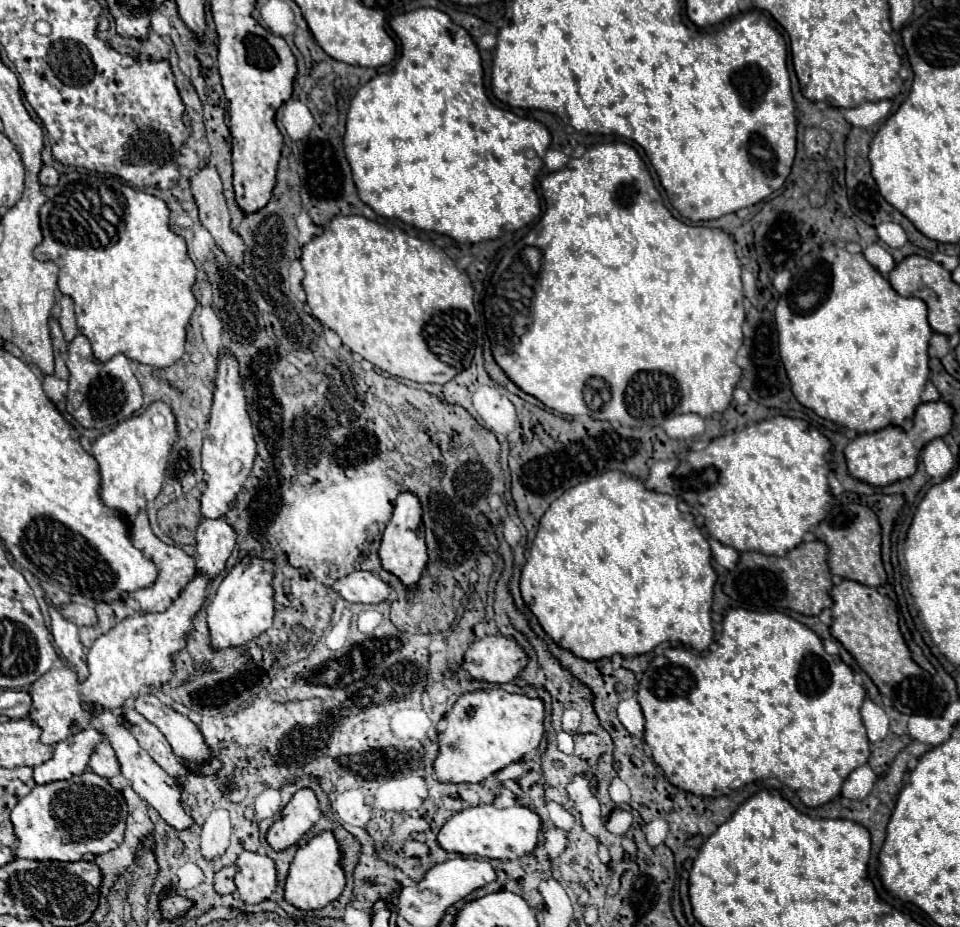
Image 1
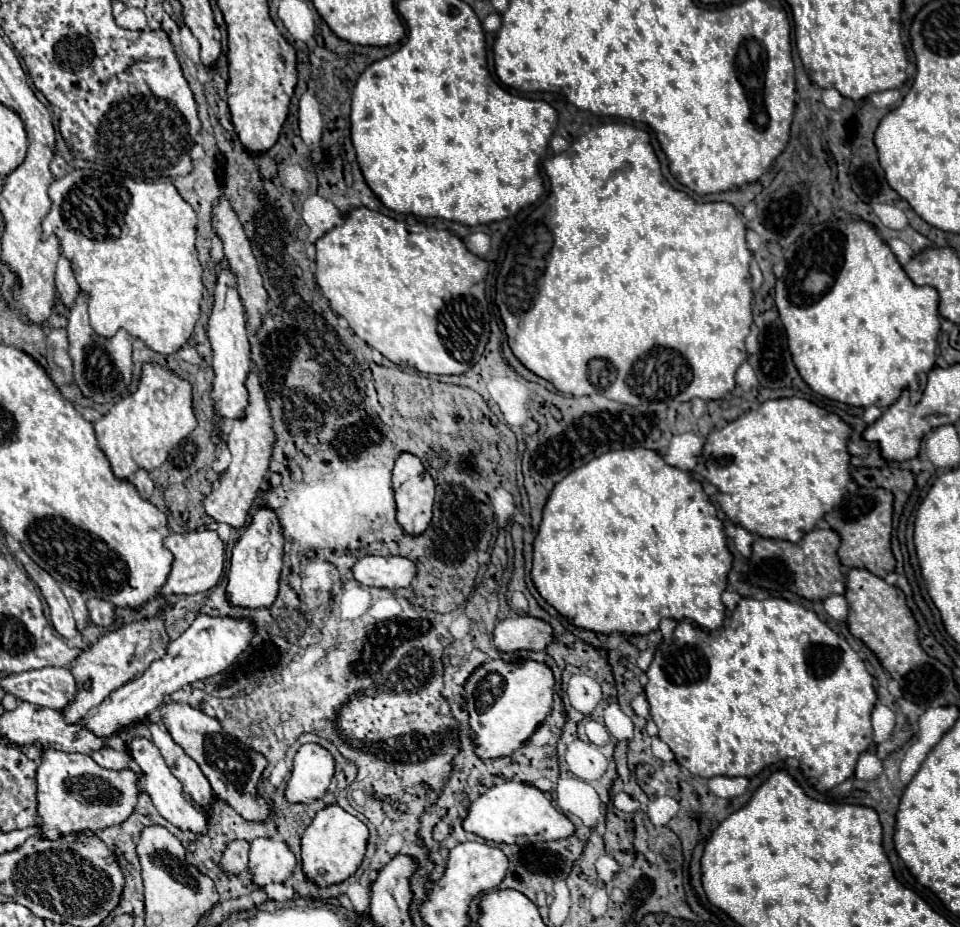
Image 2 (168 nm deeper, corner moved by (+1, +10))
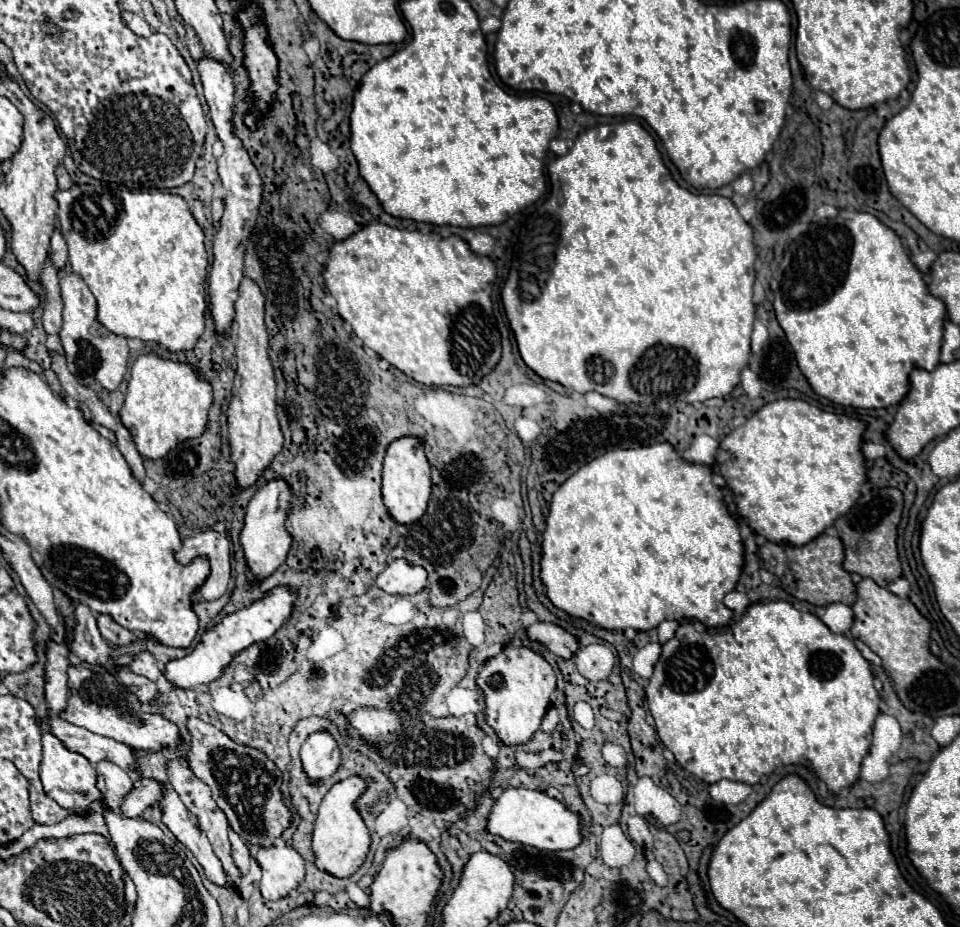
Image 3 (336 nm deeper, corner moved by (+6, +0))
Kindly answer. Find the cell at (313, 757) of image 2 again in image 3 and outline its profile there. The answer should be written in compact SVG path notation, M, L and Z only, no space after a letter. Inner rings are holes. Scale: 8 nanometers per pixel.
M327 732L311 734L301 746L299 754L303 772L309 776L309 780L323 780L325 776L333 776L341 760L337 742Z

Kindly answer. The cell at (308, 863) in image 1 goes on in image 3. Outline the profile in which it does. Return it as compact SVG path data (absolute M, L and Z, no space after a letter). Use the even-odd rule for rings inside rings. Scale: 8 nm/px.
M351 776L339 784L335 784L319 806L313 840L311 840L311 850L315 854L315 866L323 872L329 872L335 878L353 876L357 872L357 868L365 862L365 856L369 852L369 844L371 844L369 830L355 810L355 800L359 798L359 794L365 788L367 788L367 782L363 778Z

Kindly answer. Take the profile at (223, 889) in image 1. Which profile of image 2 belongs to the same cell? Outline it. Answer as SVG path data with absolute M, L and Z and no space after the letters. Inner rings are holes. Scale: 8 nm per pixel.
M234 840L222 856L222 868L226 874L242 874L248 870L248 848L246 840Z

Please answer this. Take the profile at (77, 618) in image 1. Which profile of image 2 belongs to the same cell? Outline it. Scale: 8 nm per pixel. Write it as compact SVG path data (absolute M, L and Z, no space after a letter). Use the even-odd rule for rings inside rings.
M90 598L88 600L88 610L90 610L90 618L94 624L108 628L110 624L116 622L116 614L114 614L114 606L106 600L98 600L98 598Z

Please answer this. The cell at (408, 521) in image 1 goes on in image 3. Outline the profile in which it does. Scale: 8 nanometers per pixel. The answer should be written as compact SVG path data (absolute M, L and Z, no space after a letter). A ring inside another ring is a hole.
M399 438L395 440L385 454L385 464L383 464L383 502L391 514L393 520L399 524L413 524L417 522L429 502L431 494L431 470L429 462L423 454L423 446L417 438Z

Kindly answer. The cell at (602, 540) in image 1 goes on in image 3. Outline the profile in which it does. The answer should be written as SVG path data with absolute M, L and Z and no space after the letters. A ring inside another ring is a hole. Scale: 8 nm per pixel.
M653 444L643 446L635 450L613 450L597 460L591 460L589 464L581 466L567 482L563 482L557 492L551 498L549 514L547 514L547 528L543 532L543 544L541 544L541 582L545 586L545 596L555 604L555 608L567 612L569 616L583 618L599 628L605 630L641 630L647 632L651 628L657 628L663 620L699 620L705 628L723 628L733 618L733 612L725 608L723 598L727 592L731 592L739 580L741 566L743 566L743 542L739 536L737 520L727 514L727 508L721 500L721 490L713 486L713 470L707 466L695 466L685 460L667 444Z

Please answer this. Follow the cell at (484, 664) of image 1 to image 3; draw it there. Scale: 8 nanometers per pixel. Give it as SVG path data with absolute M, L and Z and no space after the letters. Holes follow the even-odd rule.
M535 622L535 624L527 626L525 630L531 640L543 644L551 654L555 654L559 658L571 658L575 654L575 650L579 648L577 640L557 624Z

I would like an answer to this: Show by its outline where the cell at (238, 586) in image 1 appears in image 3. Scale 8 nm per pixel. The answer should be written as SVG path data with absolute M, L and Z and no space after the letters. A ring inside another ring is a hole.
M273 480L273 482L267 482L265 486L261 486L247 506L245 526L239 534L239 542L245 552L245 562L247 562L247 568L251 574L251 578L249 578L251 584L261 584L267 576L271 576L285 562L285 556L291 546L291 536L287 534L287 530L283 526L287 510L289 510L289 498L291 498L291 492L289 492L287 482Z

